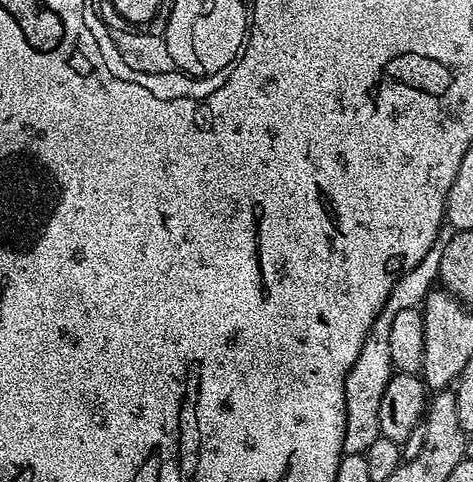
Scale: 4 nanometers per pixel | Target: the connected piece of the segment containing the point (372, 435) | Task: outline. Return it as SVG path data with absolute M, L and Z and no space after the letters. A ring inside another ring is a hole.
M449 230L439 231L438 239L432 245L432 249L428 249L428 253L424 253L424 261L420 261L420 265L416 265L416 269L408 269L408 273L404 273L396 281L384 309L378 314L374 328L366 337L366 345L360 349L360 357L356 357L356 365L352 365L352 369L348 373L346 378L346 424L344 425L344 445L342 446L343 452L347 455L365 455L368 445L372 445L372 441L380 438L380 400L384 397L384 389L387 387L388 381L396 373L394 367L390 365L392 355L388 353L388 329L392 329L392 317L396 317L396 313L400 313L400 309L425 304L426 294L438 283L440 257L444 253L444 245L448 245L450 236Z

